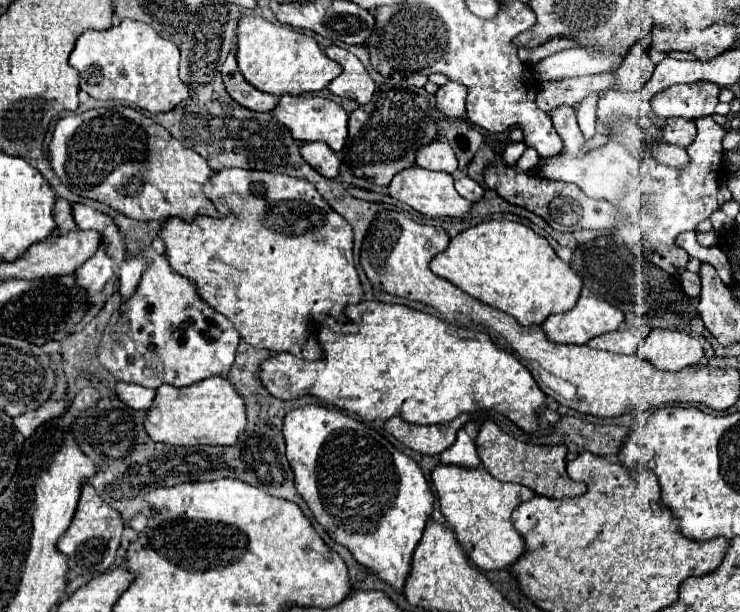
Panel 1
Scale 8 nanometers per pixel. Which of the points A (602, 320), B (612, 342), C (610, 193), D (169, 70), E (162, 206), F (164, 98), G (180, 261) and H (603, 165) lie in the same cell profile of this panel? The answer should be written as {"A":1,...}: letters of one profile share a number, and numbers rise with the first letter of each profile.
{"A":1,"B":2,"C":3,"D":4,"E":5,"F":4,"G":6,"H":3}

